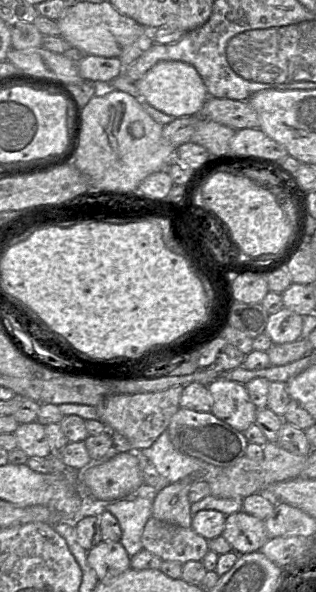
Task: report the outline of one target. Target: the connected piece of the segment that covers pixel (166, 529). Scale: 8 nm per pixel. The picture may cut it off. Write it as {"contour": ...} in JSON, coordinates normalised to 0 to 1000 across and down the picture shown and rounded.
{"contour":[[[478,873],[459,885],[449,922],[516,948],[582,953],[636,948],[661,931],[658,914],[604,890],[585,892]]]}

